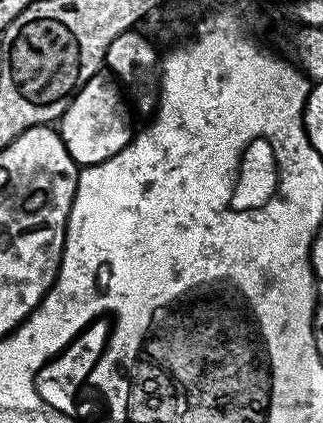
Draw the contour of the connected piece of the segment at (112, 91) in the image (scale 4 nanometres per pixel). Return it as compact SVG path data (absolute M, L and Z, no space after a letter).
M110 73L94 75L75 91L74 100L66 106L60 120L62 140L75 163L82 167L103 163L130 144L132 130L130 119L126 116L126 107L128 111L123 88Z

